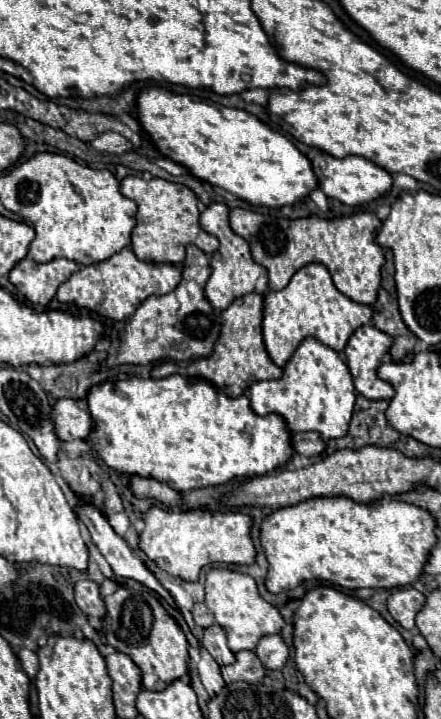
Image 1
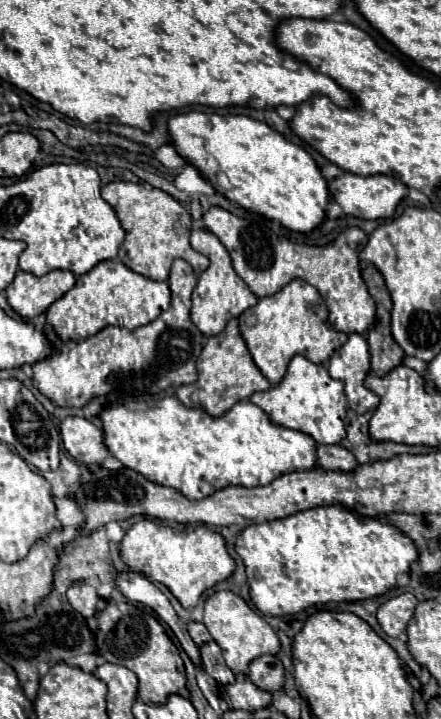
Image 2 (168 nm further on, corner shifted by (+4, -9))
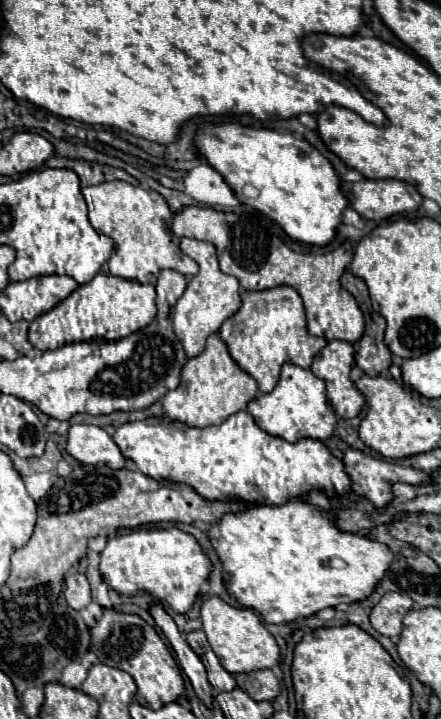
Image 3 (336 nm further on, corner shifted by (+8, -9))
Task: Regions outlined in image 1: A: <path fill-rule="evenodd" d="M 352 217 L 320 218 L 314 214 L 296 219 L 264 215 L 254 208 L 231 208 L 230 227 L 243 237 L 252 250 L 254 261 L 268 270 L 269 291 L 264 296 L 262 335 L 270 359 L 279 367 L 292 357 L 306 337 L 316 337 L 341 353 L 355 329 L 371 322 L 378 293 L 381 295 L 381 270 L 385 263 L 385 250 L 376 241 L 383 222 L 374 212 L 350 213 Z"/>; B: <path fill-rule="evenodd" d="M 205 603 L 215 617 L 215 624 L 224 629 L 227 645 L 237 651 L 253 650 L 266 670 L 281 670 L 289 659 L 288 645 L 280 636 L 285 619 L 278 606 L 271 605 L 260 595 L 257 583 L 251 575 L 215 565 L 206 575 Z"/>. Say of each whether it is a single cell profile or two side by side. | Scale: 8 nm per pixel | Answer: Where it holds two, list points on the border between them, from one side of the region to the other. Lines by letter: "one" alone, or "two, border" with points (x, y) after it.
A: two, border (269, 290), (282, 288), (302, 266), (321, 262), (341, 292), (357, 302), (373, 306)
B: two, border (279, 634), (277, 632), (264, 634), (257, 641), (253, 649)

